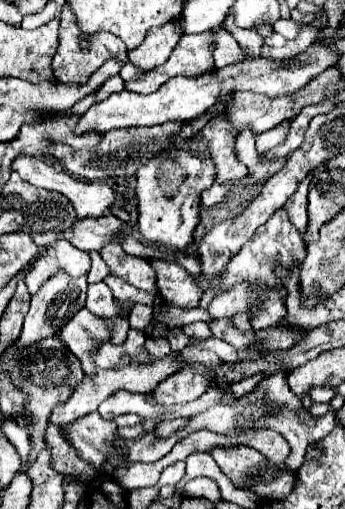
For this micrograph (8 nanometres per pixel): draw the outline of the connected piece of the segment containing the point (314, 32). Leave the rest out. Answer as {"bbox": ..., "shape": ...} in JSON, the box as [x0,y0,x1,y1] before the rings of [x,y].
{"bbox":[262,16,328,58],"shape":[[[326,16],[316,18],[314,22],[310,22],[306,28],[300,30],[300,34],[294,40],[286,40],[284,36],[272,32],[270,38],[264,40],[264,48],[262,48],[262,56],[264,58],[294,58],[298,54],[302,54],[318,36],[318,32],[328,24]]]}

